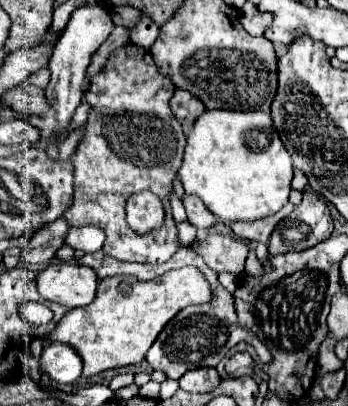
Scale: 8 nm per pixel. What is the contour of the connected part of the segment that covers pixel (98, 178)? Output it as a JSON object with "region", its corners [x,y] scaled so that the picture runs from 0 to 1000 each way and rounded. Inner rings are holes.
{"region":[[[362,108],[328,123],[299,172],[270,187],[241,232],[264,271],[241,345],[207,384],[213,498],[184,522],[184,537],[207,557],[293,562],[305,571],[299,621],[351,645],[466,650],[523,611],[483,498],[483,473],[494,468],[494,443],[517,414],[534,360],[523,310],[489,276],[500,222],[494,197],[454,182],[425,123]],[[402,468],[443,473],[477,517],[477,552],[443,576],[397,581],[362,547],[362,493]]]}

